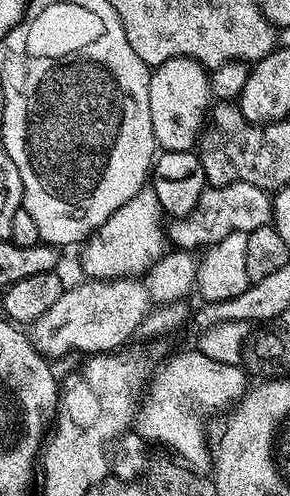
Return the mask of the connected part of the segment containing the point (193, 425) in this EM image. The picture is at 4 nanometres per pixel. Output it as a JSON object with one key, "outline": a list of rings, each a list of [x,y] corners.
{"outline":[[[198,350],[179,352],[154,369],[143,394],[141,410],[135,413],[135,424],[141,426],[144,440],[156,440],[191,471],[206,473],[213,464],[213,448],[209,440],[207,444],[207,428],[199,412],[219,412],[238,404],[248,391],[247,380],[248,373],[239,364],[217,362]]]}

